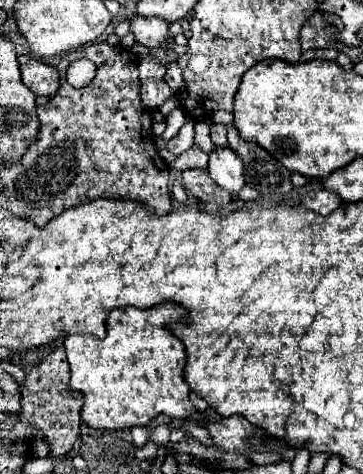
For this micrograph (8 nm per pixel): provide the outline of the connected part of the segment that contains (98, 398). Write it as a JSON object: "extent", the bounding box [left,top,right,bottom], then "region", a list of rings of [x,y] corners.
{"extent":[63,304,195,430],"region":[[[157,304],[153,308],[133,308],[123,306],[109,312],[107,336],[99,340],[89,334],[73,334],[63,340],[67,350],[67,360],[71,364],[71,390],[85,394],[85,404],[81,408],[81,420],[91,428],[109,430],[129,430],[131,426],[147,426],[157,414],[167,414],[169,418],[189,418],[195,408],[189,400],[189,386],[183,380],[185,368],[185,346],[169,332],[169,324],[185,320],[185,308],[179,304]]]}

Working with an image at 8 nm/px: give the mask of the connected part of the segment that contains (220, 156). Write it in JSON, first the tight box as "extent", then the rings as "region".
{"extent":[207,148,245,194],"region":[[[223,148],[223,150],[209,154],[207,172],[209,172],[209,178],[215,180],[215,184],[227,192],[237,194],[245,186],[243,164],[229,148]]]}

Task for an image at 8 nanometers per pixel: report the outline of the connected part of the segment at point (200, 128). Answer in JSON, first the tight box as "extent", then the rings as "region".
{"extent":[194,120,214,154],"region":[[[203,120],[203,122],[197,122],[194,128],[194,144],[207,154],[214,149],[214,145],[210,139],[210,126],[211,124],[207,120]]]}

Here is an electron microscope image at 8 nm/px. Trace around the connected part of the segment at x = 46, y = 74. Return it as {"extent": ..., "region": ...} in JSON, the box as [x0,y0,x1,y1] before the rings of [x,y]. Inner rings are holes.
{"extent":[19,56,59,96],"region":[[[19,56],[21,78],[25,86],[35,92],[35,96],[55,96],[59,88],[59,74],[53,66],[43,64],[31,56]]]}

